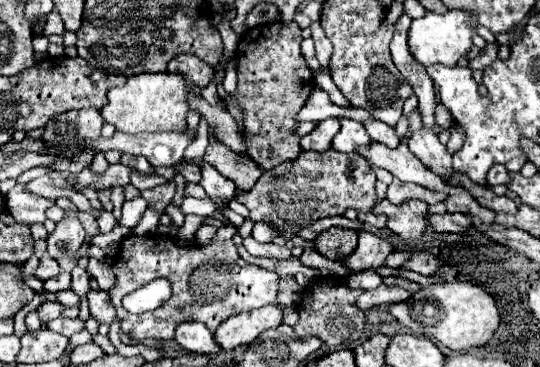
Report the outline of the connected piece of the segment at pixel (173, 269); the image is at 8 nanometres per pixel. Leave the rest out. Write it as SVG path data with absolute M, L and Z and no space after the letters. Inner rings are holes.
M130 234L120 242L120 252L116 264L112 266L112 272L116 276L116 286L108 294L118 312L120 328L132 340L138 342L148 338L170 340L174 336L176 326L180 322L190 322L190 320L198 320L206 324L210 332L216 332L216 328L230 316L250 312L254 310L256 304L260 304L260 308L270 304L276 298L280 284L280 276L276 272L244 262L230 240L210 242L204 246L178 246L174 240L162 236ZM156 276L170 280L172 284L170 300L152 312L144 312L144 314L126 312L122 306L122 298L142 288L144 284L152 282Z

